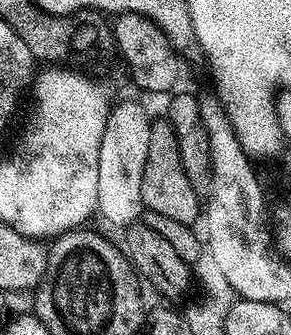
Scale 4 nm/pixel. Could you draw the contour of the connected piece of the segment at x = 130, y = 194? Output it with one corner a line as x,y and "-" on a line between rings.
121,101
112,106
99,147
99,195
97,213
113,225
128,227
140,218
143,167
147,163
147,143
151,143
153,121
137,101

